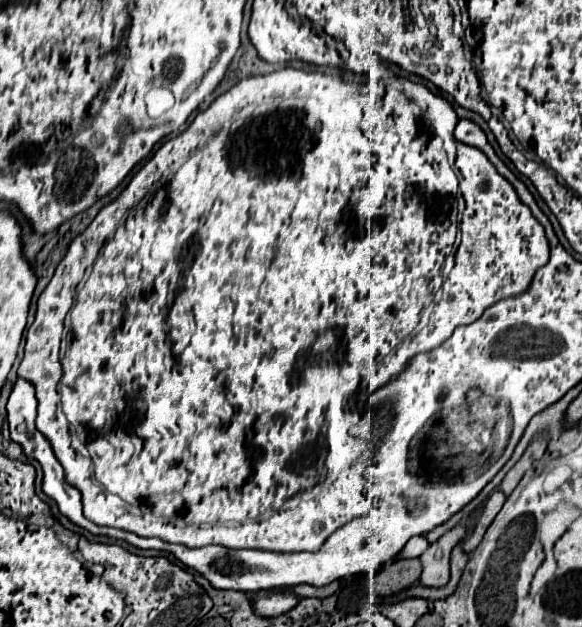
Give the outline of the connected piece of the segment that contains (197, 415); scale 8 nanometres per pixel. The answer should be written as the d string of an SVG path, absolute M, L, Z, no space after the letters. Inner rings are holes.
M376 61L376 63L374 63L374 69L372 69L372 75L354 75L354 73L348 73L348 77L346 77L346 79L344 79L344 77L340 77L340 75L326 75L326 73L304 73L304 71L298 71L298 69L296 69L296 68L293 68L293 67L291 67L291 66L288 66L288 67L286 67L286 68L284 68L284 69L280 69L280 71L274 71L274 73L269 73L269 74L266 74L266 75L258 75L258 77L246 77L246 79L242 79L242 81L240 81L240 83L236 83L236 85L234 85L234 87L232 87L232 89L230 89L230 91L226 91L226 93L224 93L224 95L220 95L220 97L218 97L218 99L216 99L216 101L214 101L214 103L212 103L212 105L210 105L210 107L208 107L208 109L206 109L206 111L200 111L200 113L198 113L198 115L196 115L196 119L194 119L194 121L192 121L192 123L190 123L190 125L188 125L188 129L186 129L186 131L184 131L184 133L180 133L180 135L178 135L178 137L174 137L174 139L168 139L168 141L166 141L166 143L164 143L164 145L162 145L162 147L160 147L160 149L158 149L158 151L156 151L156 153L154 153L154 155L152 155L152 157L150 157L150 159L148 159L148 161L146 161L146 163L144 163L144 165L142 165L142 167L140 167L140 169L138 169L138 173L134 173L134 175L132 175L132 179L130 179L130 183L128 183L128 185L126 185L126 189L124 189L124 191L122 191L122 193L120 193L120 195L118 195L118 197L116 197L116 199L114 199L114 201L112 201L112 203L108 203L108 205L104 205L104 207L102 207L102 209L100 209L100 211L98 211L98 215L96 215L96 217L94 217L94 221L92 221L92 223L90 223L90 225L88 225L88 227L86 227L86 229L84 229L84 231L82 231L82 233L80 233L80 235L78 235L78 237L76 237L76 239L74 239L74 241L72 241L72 243L70 243L70 247L68 247L68 253L66 253L66 257L64 257L64 259L62 259L62 261L60 261L60 265L58 265L58 267L56 267L56 271L54 271L54 277L52 277L52 279L50 279L50 283L48 283L48 285L46 285L46 289L44 289L44 291L42 291L42 295L40 295L40 299L38 299L38 311L36 311L36 315L35 315L35 319L34 319L34 322L33 322L33 323L34 323L34 327L32 327L32 329L36 329L36 331L32 331L32 359L36 359L36 363L40 363L40 367L52 367L52 371L62 371L62 411L64 411L64 415L66 415L66 419L68 419L68 423L70 423L70 429L72 429L72 431L74 431L74 433L76 433L76 437L78 437L78 439L80 439L80 441L82 441L82 443L84 443L84 445L85 445L85 449L81 449L81 451L76 451L76 453L78 453L78 455L82 455L82 457L84 457L84 459L90 459L90 473L92 473L92 479L90 479L90 487L86 487L86 489L84 489L84 491L82 491L82 503L84 503L84 515L86 515L86 517L88 517L88 519L90 519L90 521L94 521L94 523L96 523L96 525L108 525L108 527L116 527L116 529L122 529L122 531L132 531L132 533L136 533L136 535L140 535L140 537L158 537L158 539L162 539L162 541L168 541L168 543L182 543L182 545L186 545L186 547L206 547L206 545L212 545L212 543L216 543L216 545L224 545L224 547L230 547L230 549L246 549L246 547L248 547L248 549L262 549L262 551L274 551L274 553L300 553L300 551L316 551L316 549L320 549L320 547L322 547L322 543L324 543L324 541L326 541L326 539L328 539L328 537L330 537L330 535L332 535L332 533L334 533L334 531L336 531L336 529L338 529L338 527L342 527L342 525L344 525L344 523L348 523L348 521L350 521L350 517L356 517L356 515L366 515L366 513L368 513L368 511L370 511L370 507L372 507L372 503L374 503L374 485L370 485L370 483L372 483L372 481L370 481L370 477L368 477L368 475L364 475L364 473L356 473L356 475L354 475L354 473L352 473L352 471L354 471L354 469L352 469L352 467L354 467L354 459L356 459L356 461L366 461L366 455L372 455L372 453L366 453L366 449L358 449L358 445L360 445L360 443L358 443L358 441L360 441L360 439L344 439L344 431L346 431L346 427L352 427L352 423L364 423L364 421L366 421L366 419L364 419L364 415L362 415L362 411L356 411L356 409L360 409L360 407L362 407L362 405L364 405L364 399L366 399L366 401L368 401L368 395L372 395L372 393L374 393L374 391L376 391L376 389L380 389L380 387L382 387L382 385L386 385L386 383L388 383L388 381L390 381L390 379L392 379L392 377L394 377L394 375L398 375L398 373L400 373L400 371L402 371L402 369L404 369L404 367L406 367L406 361L408 361L408 359L412 359L412 357L414 357L414 355L417 355L417 354L419 354L419 353L423 353L423 352L424 352L424 351L430 351L430 349L434 349L434 347L438 347L438 345L440 345L440 343L444 343L444 341L446 341L446 339L448 339L448 337L450 337L450 335L452 335L452 331L454 331L454 329L456 329L456 327L458 327L458 325L470 325L470 323L474 323L474 321L476 321L476 319L480 319L480 315L482 315L482 313L484 313L484 311L486 311L486 309L488 309L488 307L490 307L490 305L494 305L494 303L496 303L496 301L502 301L502 299L508 299L508 297L514 297L514 295L520 295L520 293L524 293L524 291L526 291L526 289L528 289L528 287L530 287L530 281L532 281L532 277L534 277L534 273L536 273L536 271L538 271L538 269L540 269L540 267L542 267L542 265L546 265L546 263L548 263L548 257L550 257L550 245L548 245L548 239L546 239L546 235L544 235L544 229L542 229L542 225L540 225L540 223L538 223L538 221L536 221L536 219L534 219L534 217L532 217L532 215L530 215L530 211L528 211L528 207L524 207L524 203L520 203L520 199L518 199L518 195L516 195L516 191L512 191L512 185L510 185L510 183L508 183L508 181L506 181L506 179L500 179L500 173L498 173L498 171L496 171L496 167L492 167L492 163L490 163L490 161L488 161L488 157L486 157L486 155L482 155L482 153L480 153L480 151L478 151L478 149L476 149L476 147L468 147L468 145L464 145L464 143L456 143L456 163L454 163L454 164L455 164L455 165L453 165L453 167L454 167L454 169L452 169L452 167L450 167L450 163L448 163L448 157L446 157L446 151L444 151L444 147L442 147L442 133L448 133L448 135L450 135L450 133L452 133L452 129L454 129L454 125L456 125L456 119L458 119L458 117L456 117L456 113L454 113L454 109L452 109L452 107L450 107L450 103L448 103L448 101L444 101L444 99L442 99L442 97L438 97L438 95L434 95L434 97L430 97L430 99L434 99L434 101L438 101L438 103L422 103L422 105L420 105L420 107L416 107L416 103L412 103L412 99L408 99L408 97L406 97L406 95L404 95L404 93L402 93L402 91L400 91L400 89L396 89L396 87L394 87L394 85L390 85L390 87L386 87L386 83L380 83L380 81L376 81L376 79L378 79L378 77L382 77L382 69L384 69L384 65L382 65L382 63L380 63L380 61ZM420 109L422 109L422 113L424 113L424 117L426 117L426 123L428 123L428 127L432 127L432 131L434 131L434 133L436 133L436 135L438 135L438 137L440 137L440 139L436 139L436 135L432 135L432 131L428 131L428 127L424 127L424 119L420 119ZM414 123L416 123L416 125L418 125L418 137L420 137L420 147L412 147L412 143L414 143ZM66 315L68 315L68 319L70 319L70 339L66 339L66 349L64 349L64 355L60 355L60 357L58 357L58 353L60 353L60 337L62 337L62 331L64 331L64 319L66 319Z

